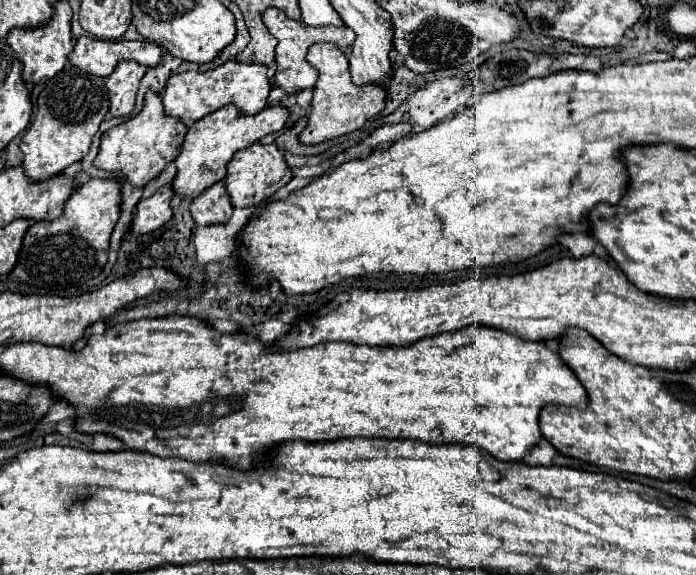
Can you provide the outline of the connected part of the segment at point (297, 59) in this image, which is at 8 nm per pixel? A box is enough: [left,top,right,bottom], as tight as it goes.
[264,9,354,91]

